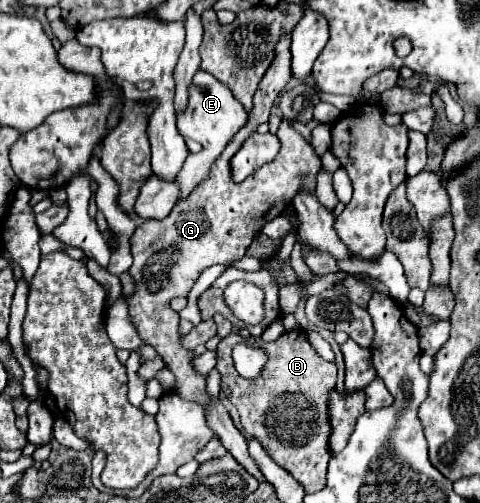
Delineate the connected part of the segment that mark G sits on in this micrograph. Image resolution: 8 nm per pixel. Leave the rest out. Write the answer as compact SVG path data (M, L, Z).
M282 34L274 48L274 60L254 94L254 108L250 110L250 122L234 136L234 142L226 146L218 162L214 162L210 176L192 190L186 202L178 202L178 206L174 206L172 212L162 222L144 222L136 228L136 232L132 234L134 264L128 270L136 280L136 294L132 298L126 298L126 302L130 304L132 322L140 338L162 356L168 370L176 376L174 392L178 392L178 396L184 400L198 402L204 406L206 422L210 430L220 438L222 446L260 482L264 480L264 476L248 454L246 438L232 424L232 418L224 408L224 404L208 396L206 378L200 372L196 372L192 366L194 352L186 350L180 342L180 332L178 332L180 318L174 310L170 310L170 300L174 296L188 294L194 282L198 280L198 276L206 268L214 264L230 264L232 260L240 260L246 254L254 236L260 232L262 224L266 220L274 220L276 216L282 214L284 208L290 206L290 198L294 198L294 190L298 190L298 186L310 186L310 190L316 188L316 172L320 168L320 156L314 152L312 144L304 140L302 134L295 131L287 120L281 122L276 133L281 143L280 154L276 156L276 160L262 166L240 184L230 180L232 154L236 154L240 144L252 132L256 132L256 126L260 126L262 122L268 122L270 108L274 106L276 98L286 88L286 84L290 82L292 78L290 60L292 60L290 34Z

